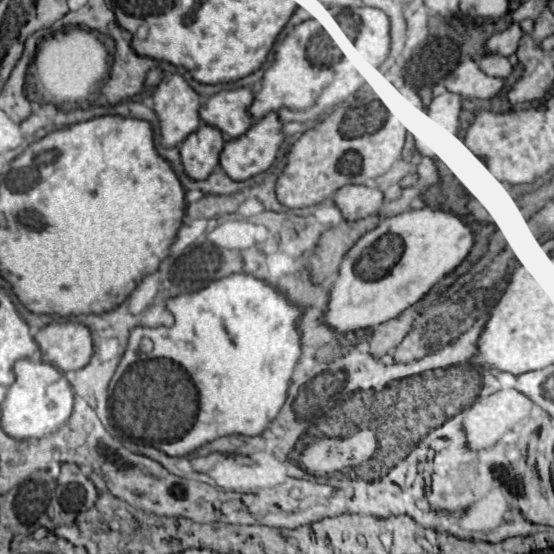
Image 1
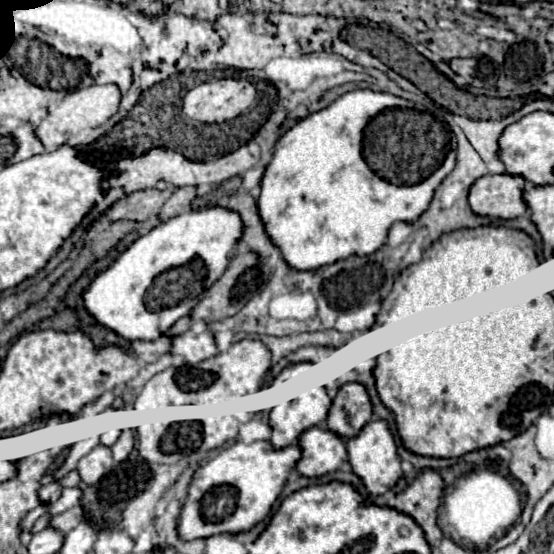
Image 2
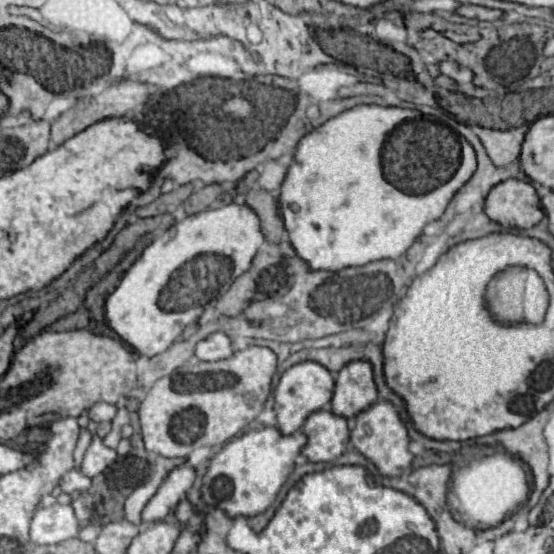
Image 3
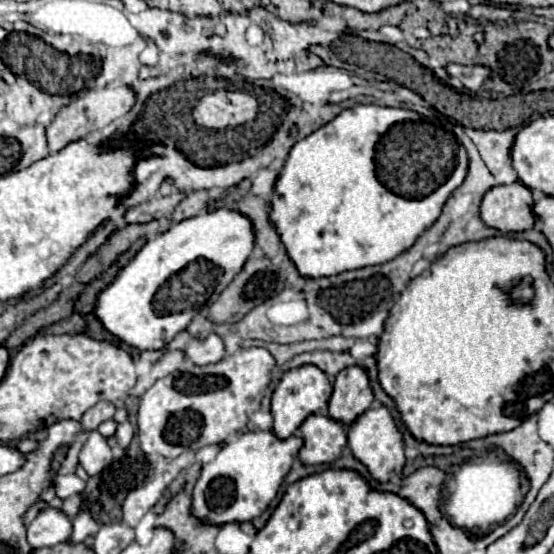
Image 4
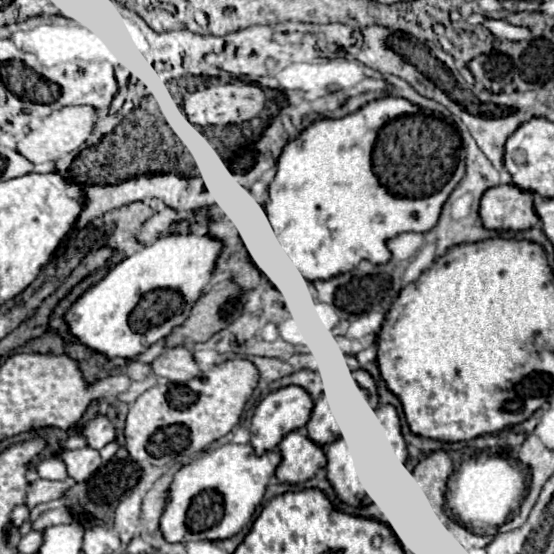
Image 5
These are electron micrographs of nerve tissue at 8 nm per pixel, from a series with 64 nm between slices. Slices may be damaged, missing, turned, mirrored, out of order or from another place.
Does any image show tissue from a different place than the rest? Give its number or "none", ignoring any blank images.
none

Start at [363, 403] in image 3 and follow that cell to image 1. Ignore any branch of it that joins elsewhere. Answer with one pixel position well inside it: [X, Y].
[198, 153]

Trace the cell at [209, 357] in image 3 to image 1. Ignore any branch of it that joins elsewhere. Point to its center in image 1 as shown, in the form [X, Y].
[355, 202]

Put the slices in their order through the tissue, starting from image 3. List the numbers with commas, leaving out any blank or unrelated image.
3, 4, 2, 5, 1

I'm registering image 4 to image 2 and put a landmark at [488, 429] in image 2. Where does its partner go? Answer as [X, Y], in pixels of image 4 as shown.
[486, 421]

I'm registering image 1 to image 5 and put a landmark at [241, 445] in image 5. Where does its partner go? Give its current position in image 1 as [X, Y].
[287, 123]

